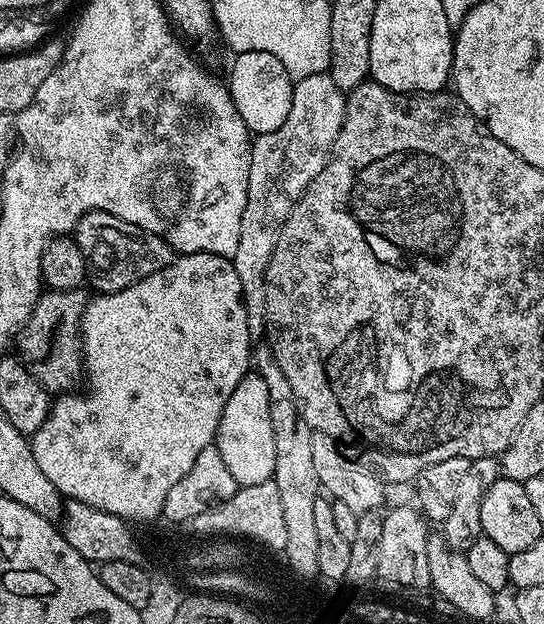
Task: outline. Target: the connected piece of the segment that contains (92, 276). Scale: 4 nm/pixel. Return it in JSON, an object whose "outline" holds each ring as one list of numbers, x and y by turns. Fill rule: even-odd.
{"outline":[[89,211,72,232,88,264,88,283,98,293,128,289,136,281,164,269,176,257,174,248,160,237,124,221,107,211]]}

